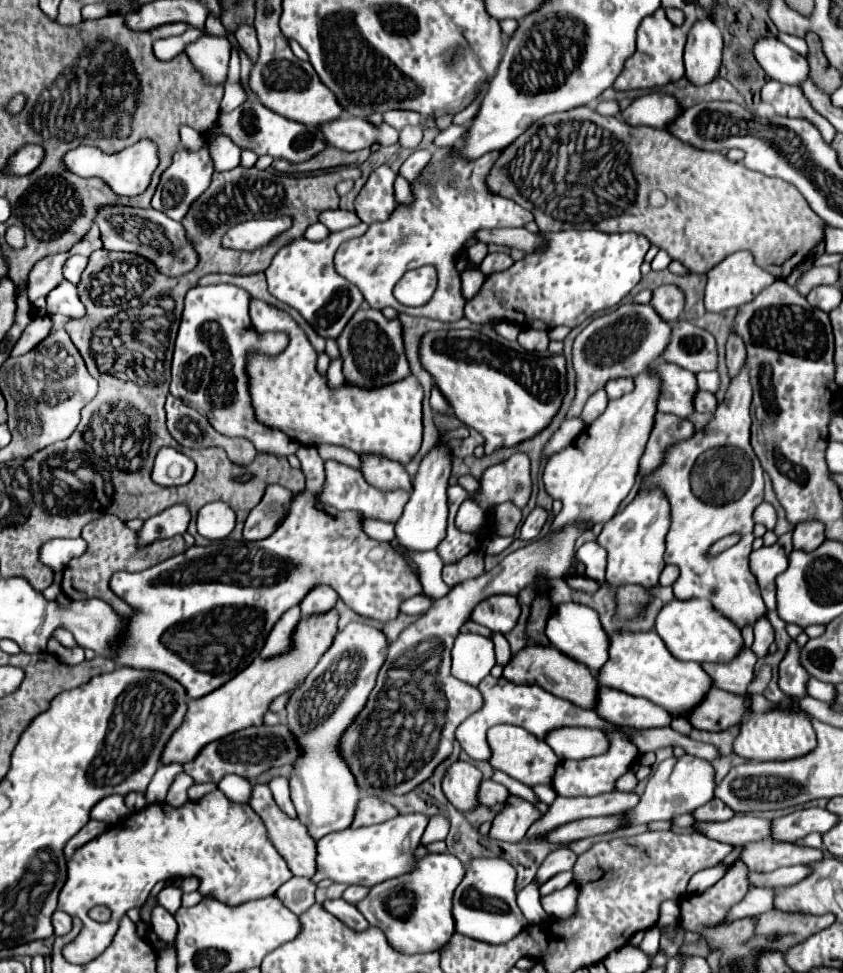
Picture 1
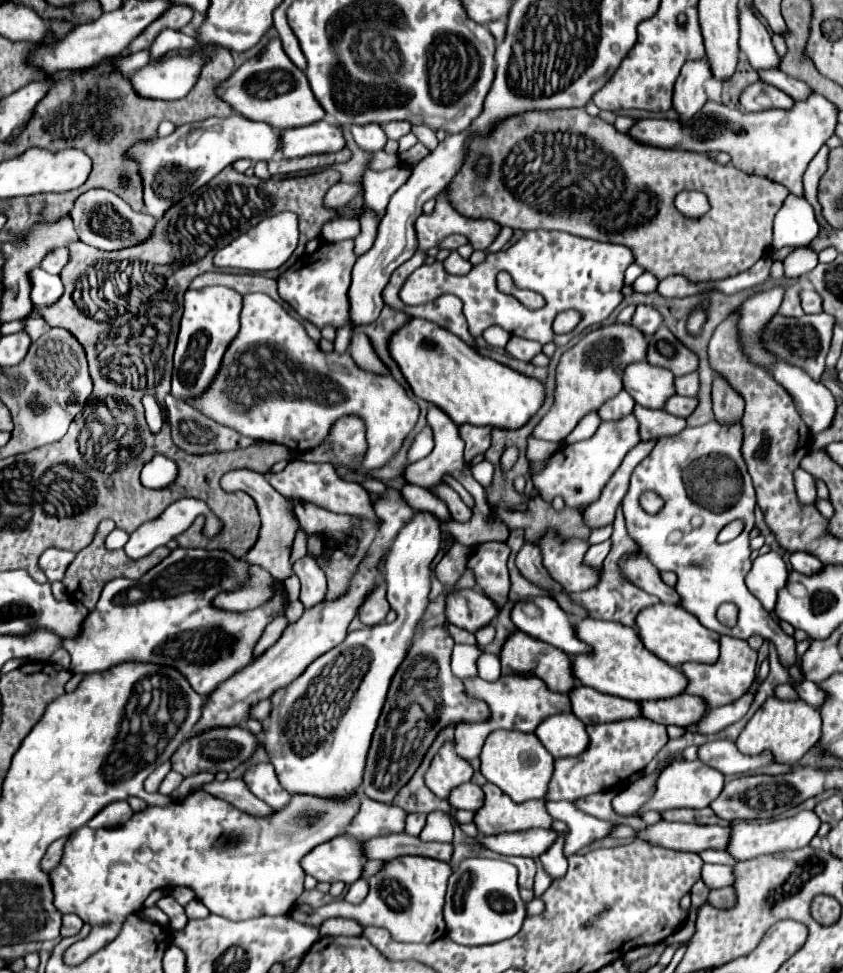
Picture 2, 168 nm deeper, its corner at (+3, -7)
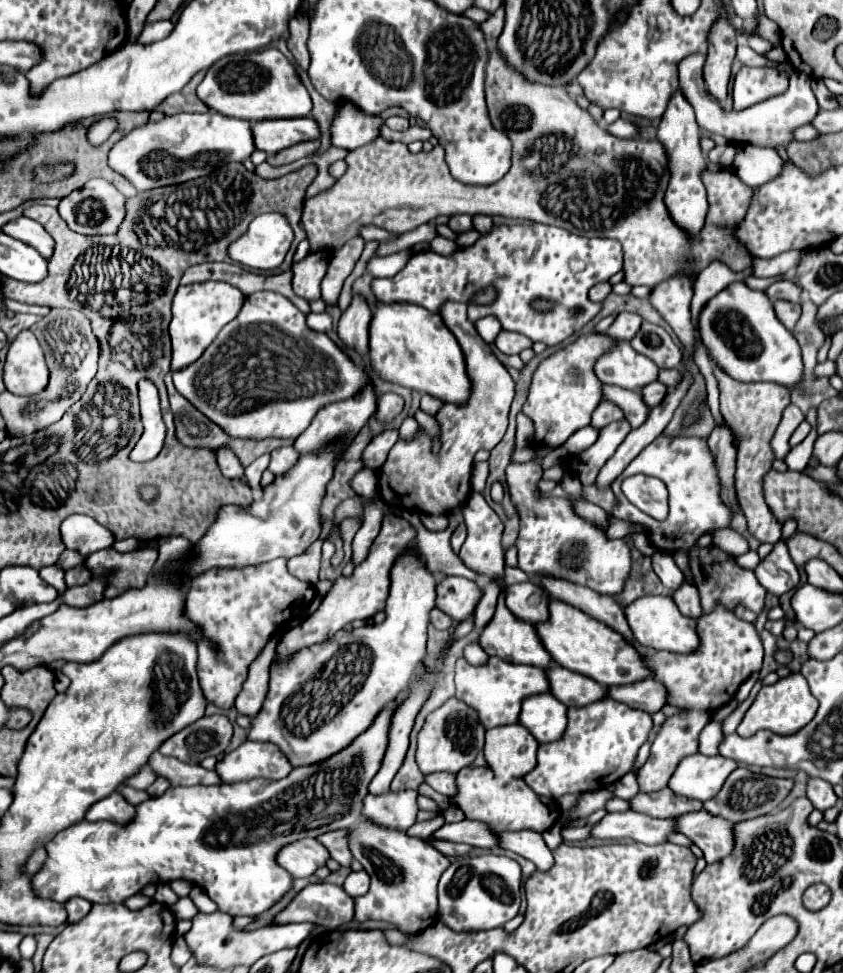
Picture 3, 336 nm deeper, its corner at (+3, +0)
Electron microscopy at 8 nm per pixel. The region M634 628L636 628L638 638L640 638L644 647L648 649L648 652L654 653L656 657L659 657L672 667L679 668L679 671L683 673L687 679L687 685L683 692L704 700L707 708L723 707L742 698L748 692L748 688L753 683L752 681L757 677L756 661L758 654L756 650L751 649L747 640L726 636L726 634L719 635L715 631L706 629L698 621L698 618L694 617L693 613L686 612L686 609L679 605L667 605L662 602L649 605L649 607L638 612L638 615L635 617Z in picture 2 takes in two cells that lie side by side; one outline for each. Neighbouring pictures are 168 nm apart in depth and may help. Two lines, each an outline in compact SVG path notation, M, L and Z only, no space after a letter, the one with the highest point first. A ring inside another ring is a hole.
M662 602L649 605L638 612L634 628L648 652L654 653L672 667L679 668L689 662L714 663L719 657L719 633L706 629L693 613L686 612L686 609L679 605Z
M726 634L719 635L719 657L716 662L709 664L689 662L679 666L679 671L687 679L683 692L704 700L707 708L718 708L733 703L745 696L752 681L757 677L757 658L757 651L751 649L747 640L726 636Z

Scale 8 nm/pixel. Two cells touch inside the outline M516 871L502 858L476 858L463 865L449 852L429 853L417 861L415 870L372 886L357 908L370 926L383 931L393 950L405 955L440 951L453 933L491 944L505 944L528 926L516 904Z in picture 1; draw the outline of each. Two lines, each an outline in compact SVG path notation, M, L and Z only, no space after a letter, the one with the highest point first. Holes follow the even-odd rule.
M449 852L429 853L417 861L415 870L405 873L397 878L392 878L372 886L357 908L365 917L370 926L376 926L383 931L385 939L393 950L405 955L440 951L441 947L449 942L455 930L453 919L454 891L465 877L466 865L463 865L457 857Z
M476 858L466 865L465 877L453 896L453 919L456 933L473 940L505 944L528 926L516 904L516 871L502 858Z

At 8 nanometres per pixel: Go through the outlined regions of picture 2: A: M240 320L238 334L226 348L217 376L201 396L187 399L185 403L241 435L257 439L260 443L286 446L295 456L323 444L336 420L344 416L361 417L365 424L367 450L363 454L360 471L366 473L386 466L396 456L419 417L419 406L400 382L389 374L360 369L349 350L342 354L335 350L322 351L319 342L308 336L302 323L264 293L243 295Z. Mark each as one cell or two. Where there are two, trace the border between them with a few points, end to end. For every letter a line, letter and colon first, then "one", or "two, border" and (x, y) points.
A: one

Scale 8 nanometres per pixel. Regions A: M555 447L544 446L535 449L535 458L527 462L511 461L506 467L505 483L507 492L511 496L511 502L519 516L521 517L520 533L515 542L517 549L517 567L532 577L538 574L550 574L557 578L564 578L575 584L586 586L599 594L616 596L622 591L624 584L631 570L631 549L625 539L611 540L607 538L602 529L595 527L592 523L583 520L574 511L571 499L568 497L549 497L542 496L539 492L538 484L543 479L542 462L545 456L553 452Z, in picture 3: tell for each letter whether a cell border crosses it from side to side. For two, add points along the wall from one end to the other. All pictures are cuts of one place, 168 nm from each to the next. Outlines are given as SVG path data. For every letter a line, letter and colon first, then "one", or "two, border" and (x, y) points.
A: one

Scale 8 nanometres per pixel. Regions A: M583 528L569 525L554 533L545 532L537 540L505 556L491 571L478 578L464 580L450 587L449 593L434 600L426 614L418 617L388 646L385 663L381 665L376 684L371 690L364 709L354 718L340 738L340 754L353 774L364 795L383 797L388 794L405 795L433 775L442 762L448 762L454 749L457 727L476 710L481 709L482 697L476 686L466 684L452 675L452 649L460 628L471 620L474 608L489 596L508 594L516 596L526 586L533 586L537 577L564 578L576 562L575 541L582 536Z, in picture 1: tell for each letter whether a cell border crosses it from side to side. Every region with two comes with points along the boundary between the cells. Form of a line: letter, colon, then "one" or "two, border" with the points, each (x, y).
A: one

